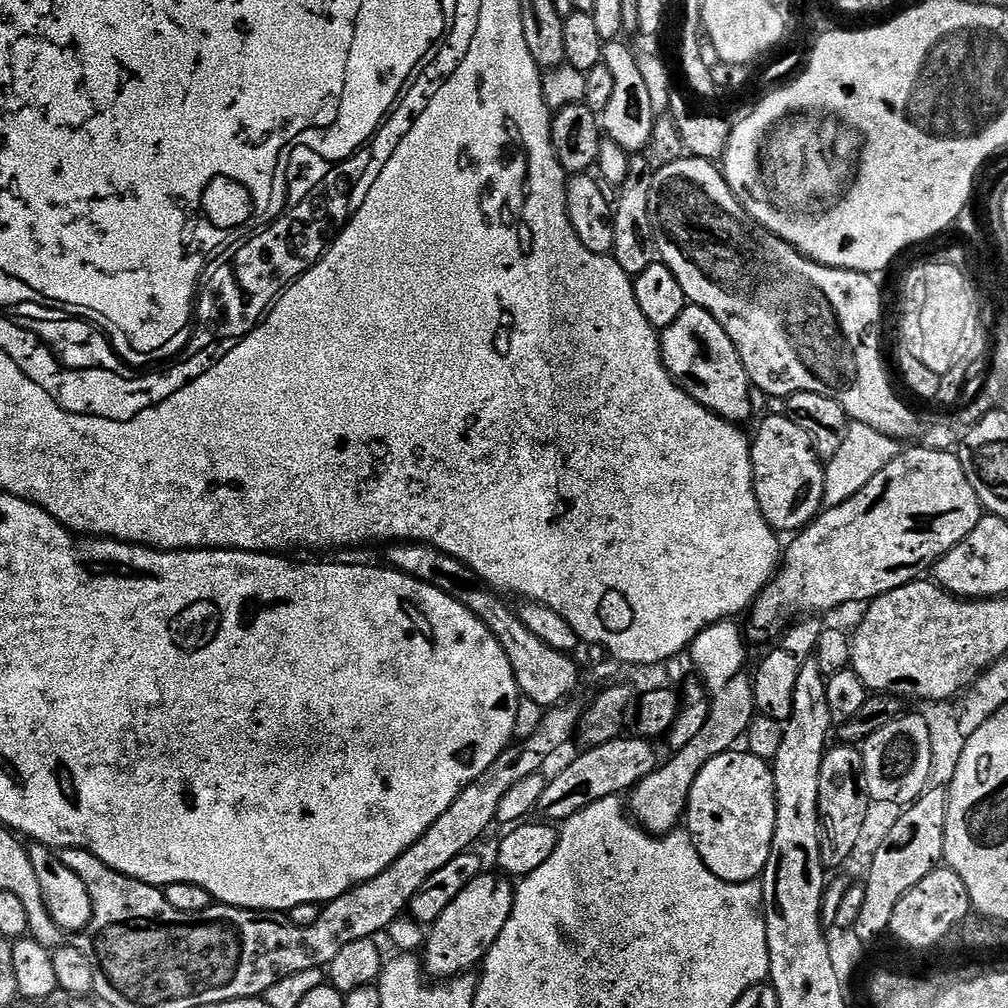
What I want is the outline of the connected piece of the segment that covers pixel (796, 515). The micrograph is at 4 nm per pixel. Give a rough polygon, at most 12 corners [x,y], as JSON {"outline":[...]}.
{"outline":[[763,417],[752,481],[766,522],[799,533],[820,515],[825,465],[806,430]]}

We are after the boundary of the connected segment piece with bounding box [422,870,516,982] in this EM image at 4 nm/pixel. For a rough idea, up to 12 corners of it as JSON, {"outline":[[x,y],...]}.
{"outline":[[481,871],[427,929],[422,967],[471,973],[498,942],[516,894]]}

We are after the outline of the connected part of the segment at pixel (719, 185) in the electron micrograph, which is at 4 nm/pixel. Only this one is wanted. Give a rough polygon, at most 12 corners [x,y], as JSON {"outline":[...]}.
{"outline":[[713,161],[655,169],[659,259],[765,397],[906,442],[877,277],[750,218]]}

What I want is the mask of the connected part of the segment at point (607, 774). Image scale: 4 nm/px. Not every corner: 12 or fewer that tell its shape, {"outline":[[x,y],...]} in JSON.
{"outline":[[644,738],[585,747],[536,812],[563,822],[660,767]]}

